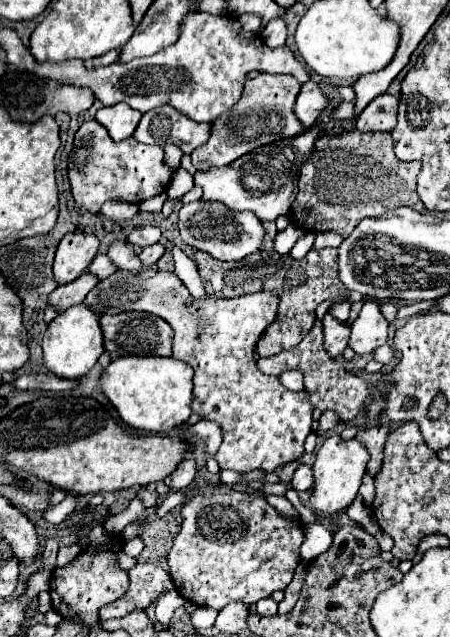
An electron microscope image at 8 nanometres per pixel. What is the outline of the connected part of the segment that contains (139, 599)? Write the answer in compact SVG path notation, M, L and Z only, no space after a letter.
M138 563L128 571L128 575L130 575L130 591L122 599L102 607L100 611L102 621L112 619L114 615L120 613L130 613L134 609L146 609L154 599L160 597L160 593L168 593L170 589L174 589L170 575L156 565Z

